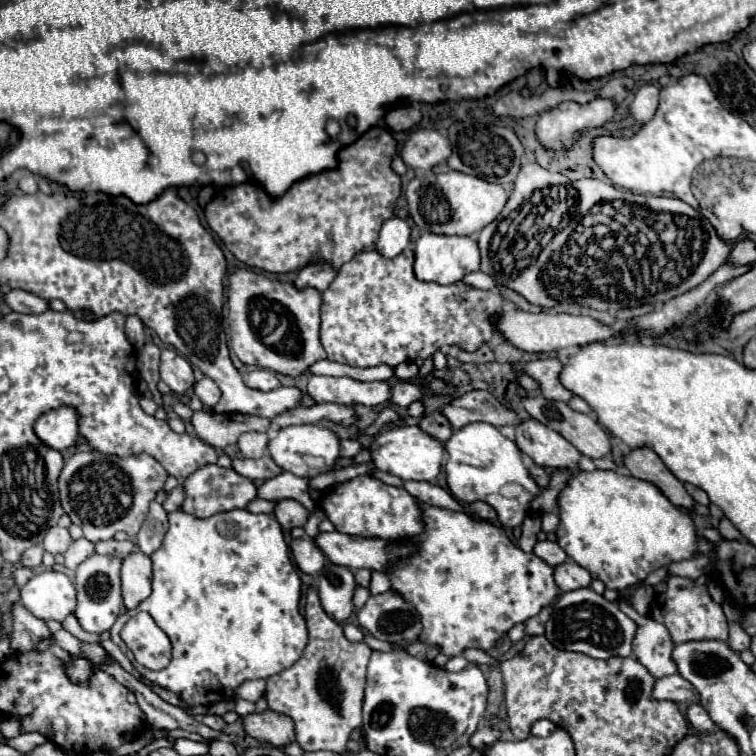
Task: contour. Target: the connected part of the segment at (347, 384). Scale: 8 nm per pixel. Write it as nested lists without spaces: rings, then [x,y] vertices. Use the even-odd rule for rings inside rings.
[[[318,377],[308,381],[308,395],[314,401],[344,403],[344,405],[380,405],[390,399],[390,387],[386,381],[354,381],[350,377]]]

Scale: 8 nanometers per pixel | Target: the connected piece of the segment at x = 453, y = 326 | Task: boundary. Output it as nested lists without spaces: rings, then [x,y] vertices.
[[[404,249],[394,259],[386,259],[378,251],[360,251],[352,261],[348,261],[348,265],[340,267],[336,279],[322,293],[320,339],[330,361],[356,367],[374,367],[380,363],[396,367],[404,361],[414,361],[416,357],[428,359],[436,349],[444,345],[456,345],[464,351],[476,351],[490,339],[500,335],[492,321],[494,315],[502,315],[504,311],[504,299],[498,291],[472,289],[462,281],[452,285],[416,281],[416,275],[412,275],[412,261],[412,249]]]

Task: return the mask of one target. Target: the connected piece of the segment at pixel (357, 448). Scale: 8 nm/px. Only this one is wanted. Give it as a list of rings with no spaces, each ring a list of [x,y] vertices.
[[[345,439],[340,441],[340,457],[354,457],[361,451],[361,444],[357,440]]]

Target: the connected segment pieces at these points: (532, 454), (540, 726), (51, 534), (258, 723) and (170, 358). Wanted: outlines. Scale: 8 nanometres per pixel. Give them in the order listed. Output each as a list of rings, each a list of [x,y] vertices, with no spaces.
[[[528,419],[516,425],[516,445],[536,465],[550,469],[576,471],[576,465],[582,457],[582,453],[570,441],[536,419]]]
[[[540,719],[540,721],[536,721],[534,723],[534,727],[532,727],[532,735],[538,735],[538,737],[548,737],[552,731],[554,731],[554,723],[552,721],[548,721],[548,719]]]
[[[56,525],[56,527],[48,529],[48,533],[44,535],[44,543],[42,543],[42,547],[44,547],[48,553],[56,555],[56,553],[64,553],[64,551],[68,549],[70,543],[72,543],[72,539],[70,539],[68,529]]]
[[[262,711],[262,713],[248,713],[242,717],[244,731],[258,739],[266,741],[274,747],[284,747],[294,741],[294,721],[288,715],[276,711]]]
[[[172,349],[162,351],[162,361],[160,361],[160,377],[162,381],[178,395],[186,393],[194,385],[194,373],[190,363],[180,357]]]

